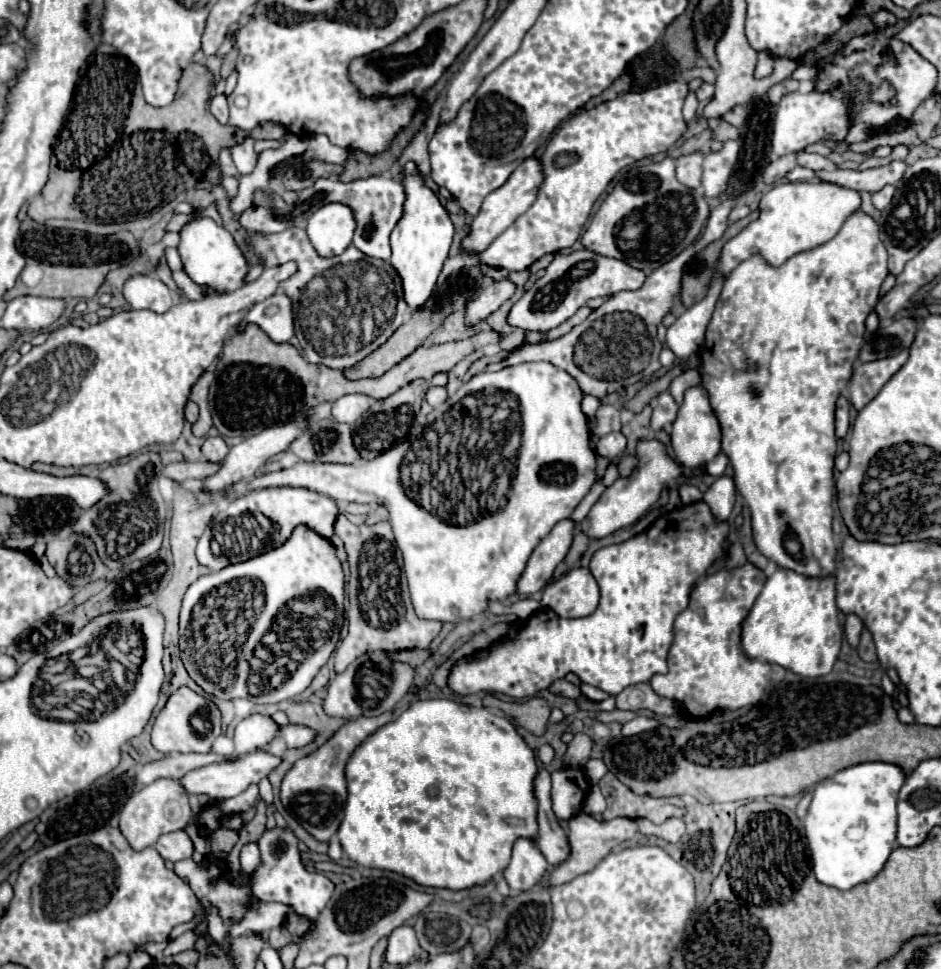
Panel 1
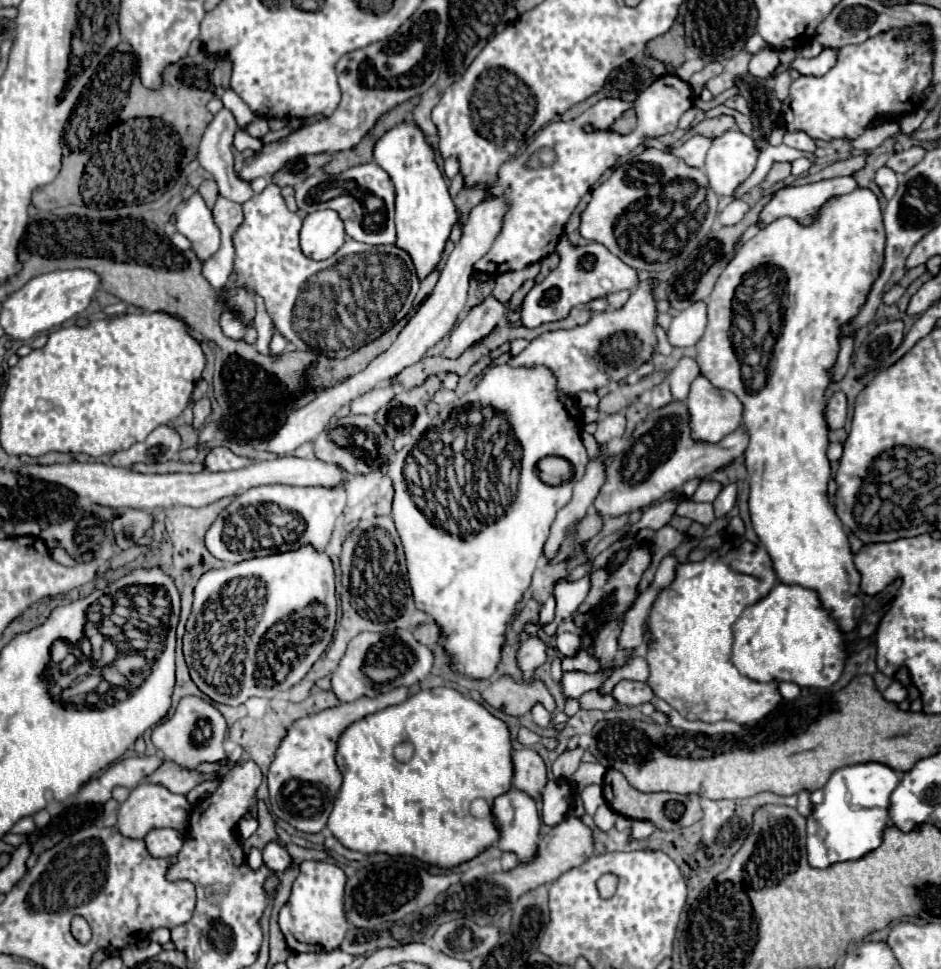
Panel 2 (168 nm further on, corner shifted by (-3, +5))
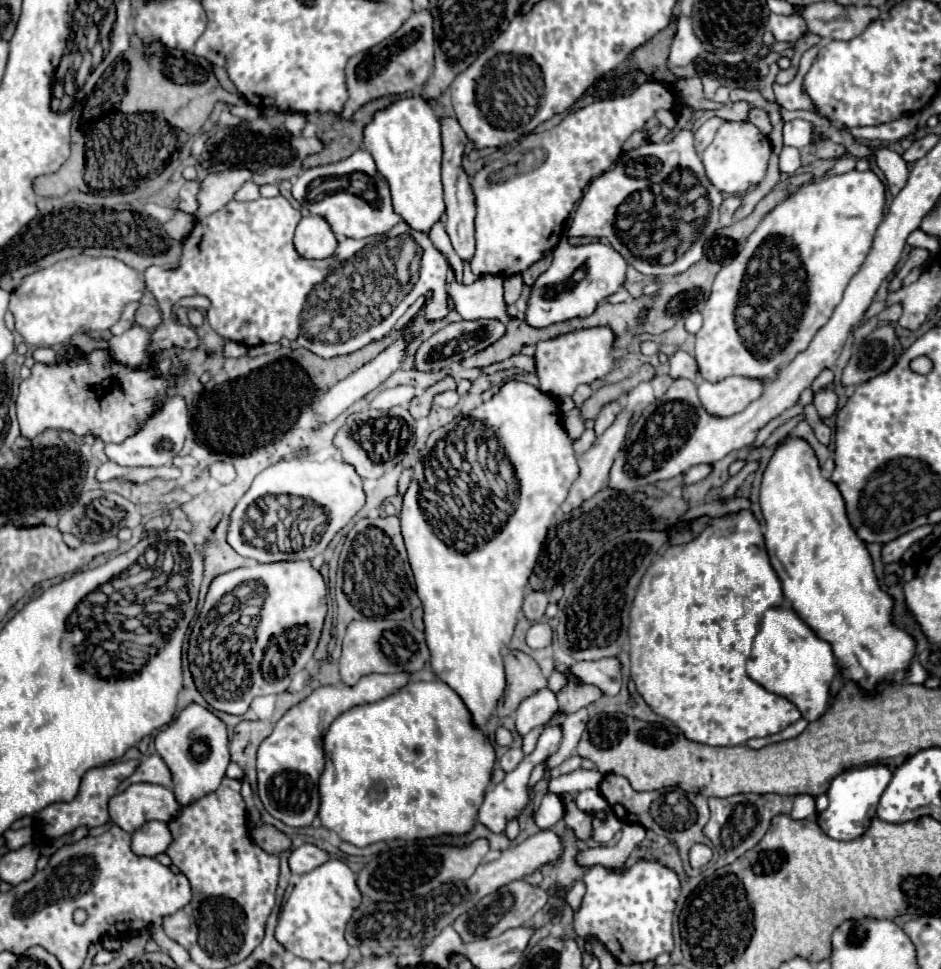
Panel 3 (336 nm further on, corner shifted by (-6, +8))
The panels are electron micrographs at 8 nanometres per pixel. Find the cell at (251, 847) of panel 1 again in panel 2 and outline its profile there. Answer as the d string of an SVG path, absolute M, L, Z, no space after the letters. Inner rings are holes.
M279 843L267 845L267 847L263 849L263 861L265 861L265 865L269 865L275 873L283 873L285 869L289 869L289 867L293 865L291 855L289 855L287 849L281 847Z

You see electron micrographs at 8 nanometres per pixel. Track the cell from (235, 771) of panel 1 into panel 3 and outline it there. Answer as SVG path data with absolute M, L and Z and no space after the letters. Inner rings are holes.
M158 754L144 756L140 760L138 770L120 784L120 792L124 792L130 784L136 784L136 782L152 782L152 784L162 784L172 788L172 772L168 770L166 762Z

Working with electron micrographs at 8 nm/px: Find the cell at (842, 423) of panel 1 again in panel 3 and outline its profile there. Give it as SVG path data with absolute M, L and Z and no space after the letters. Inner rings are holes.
M830 388L820 390L820 392L814 396L814 406L816 406L818 416L820 416L822 420L834 416L836 410L838 410L838 396L836 396L836 392L830 390Z

